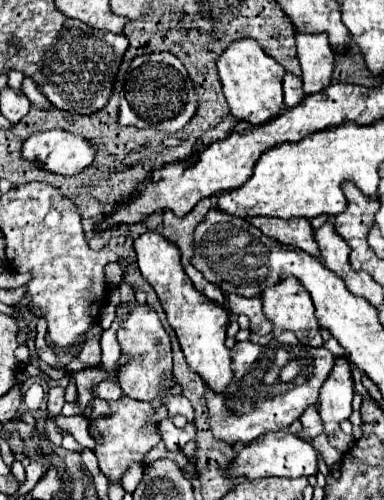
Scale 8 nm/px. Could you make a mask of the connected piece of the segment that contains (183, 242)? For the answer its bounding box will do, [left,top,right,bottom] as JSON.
[162,198,212,266]

